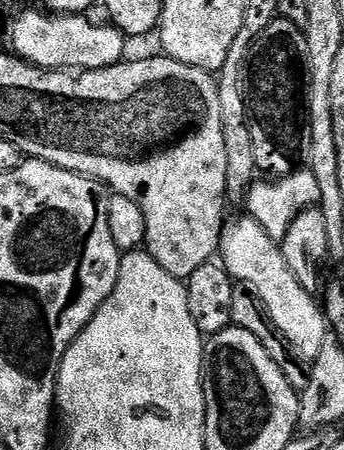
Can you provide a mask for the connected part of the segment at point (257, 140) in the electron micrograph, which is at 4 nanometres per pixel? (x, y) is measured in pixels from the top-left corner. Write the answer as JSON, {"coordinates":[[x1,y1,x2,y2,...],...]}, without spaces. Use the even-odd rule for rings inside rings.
{"coordinates":[[277,19,257,35,247,58,245,88,247,110,253,131,255,168,272,178,287,177,310,159,310,107,307,102,307,35,300,26]]}

